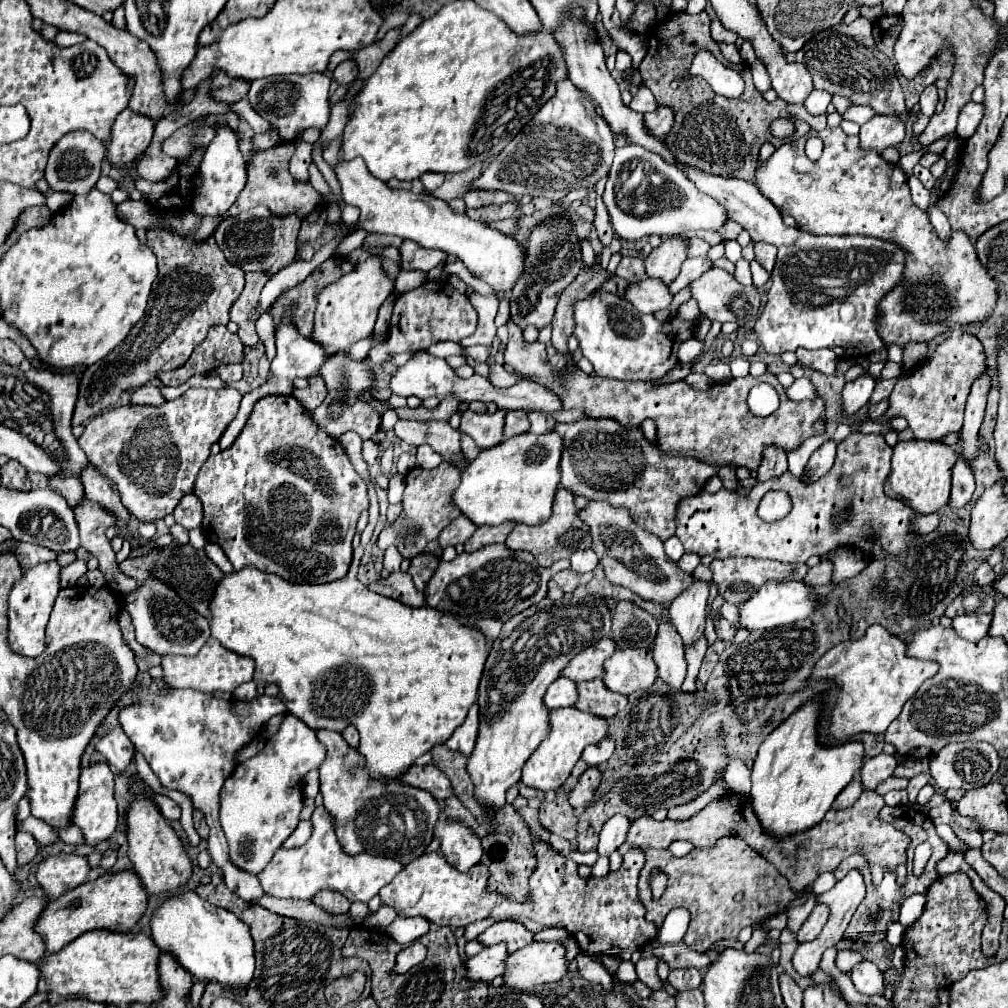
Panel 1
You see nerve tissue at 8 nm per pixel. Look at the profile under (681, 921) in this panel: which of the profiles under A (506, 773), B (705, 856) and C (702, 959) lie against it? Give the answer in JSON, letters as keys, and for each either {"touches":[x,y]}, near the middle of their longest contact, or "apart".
{"A":"apart","B":{"touches":[688,923]},"C":{"touches":[667,943]}}

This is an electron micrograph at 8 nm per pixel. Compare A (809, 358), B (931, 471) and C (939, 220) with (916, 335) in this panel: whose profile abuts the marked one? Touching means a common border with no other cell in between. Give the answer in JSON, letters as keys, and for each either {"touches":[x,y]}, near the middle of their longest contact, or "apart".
{"A":"apart","B":"apart","C":{"touches":[936,232]}}

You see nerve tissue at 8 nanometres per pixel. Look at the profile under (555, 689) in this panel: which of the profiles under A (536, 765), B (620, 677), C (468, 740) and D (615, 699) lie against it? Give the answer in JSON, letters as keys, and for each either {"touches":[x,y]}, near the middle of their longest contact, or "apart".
{"A":{"touches":[562,707]},"B":"apart","C":"apart","D":{"touches":[577,694]}}

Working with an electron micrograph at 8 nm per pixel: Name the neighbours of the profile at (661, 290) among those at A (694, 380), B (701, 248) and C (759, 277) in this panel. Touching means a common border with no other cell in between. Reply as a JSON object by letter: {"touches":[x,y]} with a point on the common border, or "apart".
{"A":"apart","B":"apart","C":"apart"}

